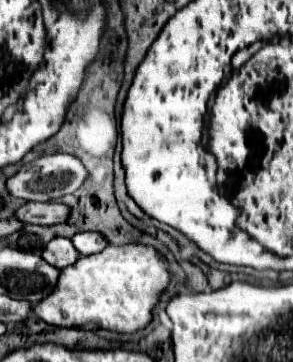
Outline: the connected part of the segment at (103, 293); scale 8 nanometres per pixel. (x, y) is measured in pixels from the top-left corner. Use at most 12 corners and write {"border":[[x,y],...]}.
{"border":[[108,246],[60,272],[34,306],[60,328],[144,330],[168,260]]}

